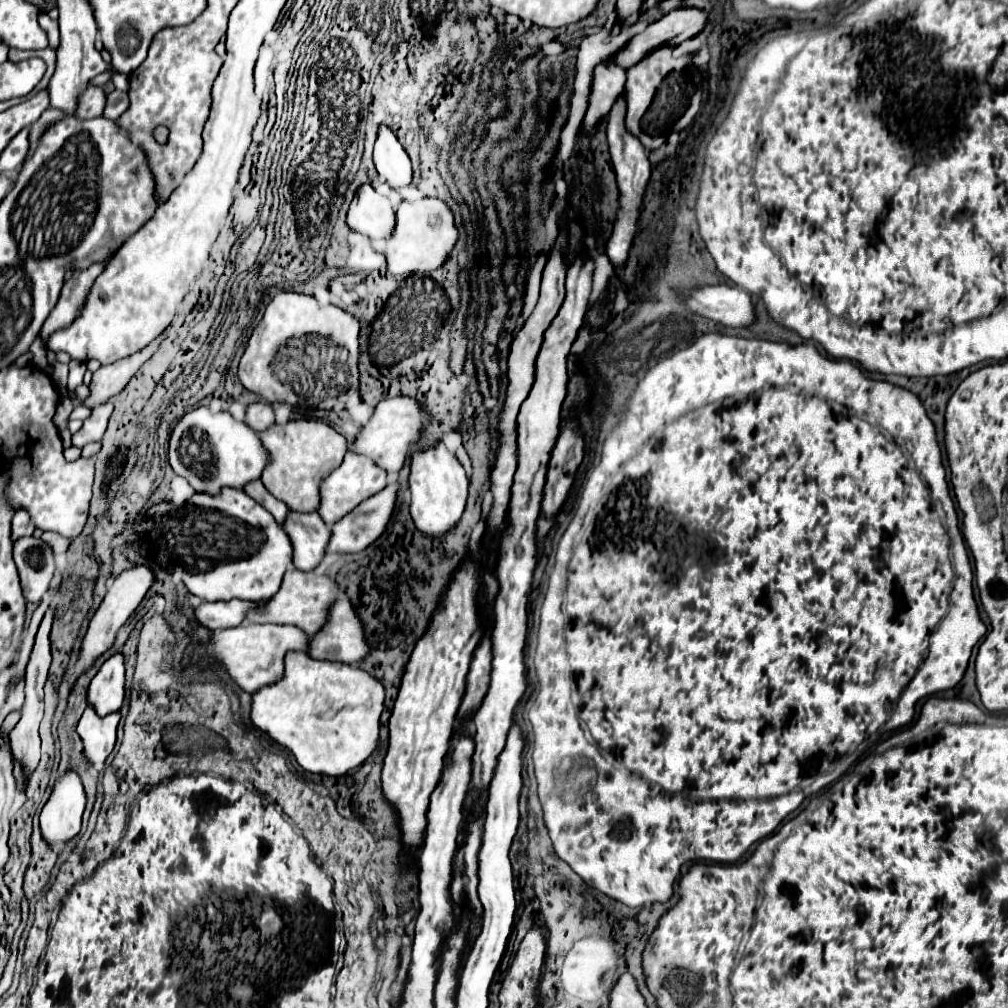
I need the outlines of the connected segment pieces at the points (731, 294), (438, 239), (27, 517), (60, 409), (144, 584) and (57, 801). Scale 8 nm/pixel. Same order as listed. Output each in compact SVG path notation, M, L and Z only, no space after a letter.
M710 285L690 291L686 305L708 319L728 327L750 327L756 323L756 309L750 295L740 287Z
M416 199L404 201L396 207L396 231L388 239L388 271L410 275L410 273L430 273L440 269L448 259L452 249L460 239L460 229L456 225L452 209L440 199Z
M18 509L12 519L12 539L32 535L34 531L36 531L36 525L32 523L32 515L26 509Z
M68 398L63 399L60 400L53 418L53 422L59 432L68 429L68 418L74 407L73 403Z
M140 563L140 565L132 565L130 569L122 571L108 587L108 593L102 601L102 605L98 607L98 611L94 613L92 621L90 621L90 627L84 635L84 641L82 641L82 651L80 651L80 673L86 671L94 659L98 655L102 655L106 649L112 647L114 643L114 633L126 623L126 619L136 611L136 607L142 603L144 595L148 593L148 589L154 585L156 581L156 575L154 575L154 569L148 565L148 563Z
M66 773L54 785L54 791L40 813L40 827L44 841L62 851L62 847L80 833L86 795L76 773Z

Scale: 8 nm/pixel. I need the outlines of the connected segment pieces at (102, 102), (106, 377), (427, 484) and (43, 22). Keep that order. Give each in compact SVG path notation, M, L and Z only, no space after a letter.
M90 85L82 95L80 95L80 107L78 107L78 115L82 119L90 119L90 117L98 117L104 113L106 107L106 91L98 85Z
M164 335L160 339L156 339L154 343L150 343L146 349L134 353L132 357L128 359L120 359L112 365L106 365L106 367L100 367L94 375L92 375L92 383L90 383L90 395L86 399L82 399L82 407L96 407L100 403L106 403L110 397L118 395L126 385L128 381L132 379L132 375L140 369L140 365L144 365L152 355L154 351L158 349L160 341L164 339Z
M440 443L436 447L428 447L412 455L412 471L410 471L410 513L416 529L430 537L438 539L450 533L462 519L468 499L468 477L458 463L458 459Z
M40 15L40 19L38 19L38 23L40 23L40 27L48 33L48 39L50 39L50 43L52 43L52 47L58 47L60 40L59 38L59 27L58 21L54 19L50 19L48 15Z

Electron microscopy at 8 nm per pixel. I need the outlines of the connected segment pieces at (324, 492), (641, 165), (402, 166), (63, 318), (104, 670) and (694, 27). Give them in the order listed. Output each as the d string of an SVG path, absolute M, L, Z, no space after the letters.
M348 453L338 469L334 469L320 485L320 507L318 513L328 525L338 523L344 515L348 515L352 509L356 509L364 499L376 495L382 491L388 483L388 473L382 467L376 467L372 459L360 455L360 453Z
M620 95L618 101L614 103L614 107L610 111L610 119L608 119L610 155L612 155L612 163L614 163L614 171L616 171L616 179L618 179L618 189L620 189L620 209L618 209L616 221L614 221L614 231L612 231L612 235L608 239L608 245L606 245L606 255L612 263L612 267L622 267L628 259L632 239L636 235L636 225L638 225L638 217L640 217L642 199L644 199L646 185L648 185L650 175L652 175L652 167L650 167L650 161L646 157L646 151L644 151L642 143L636 137L632 137L624 127L624 113L626 113L626 103L624 103L624 97Z
M380 127L378 131L378 139L374 145L374 165L380 179L392 189L404 189L414 179L412 161L388 127Z
M92 265L86 271L74 271L72 277L64 283L62 295L56 303L56 307L52 309L52 313L48 315L48 319L44 321L44 327L40 331L40 339L44 341L44 349L50 335L70 327L76 321L76 315L84 309L84 299L88 297L88 291L92 289L92 283L96 281L96 277L102 273L104 265Z
M114 653L94 675L88 687L88 705L100 715L118 713L124 705L124 657Z
M680 7L648 25L646 31L634 35L626 47L616 55L616 63L628 69L636 65L644 55L664 45L680 45L682 41L698 35L708 21L708 13L698 7Z

